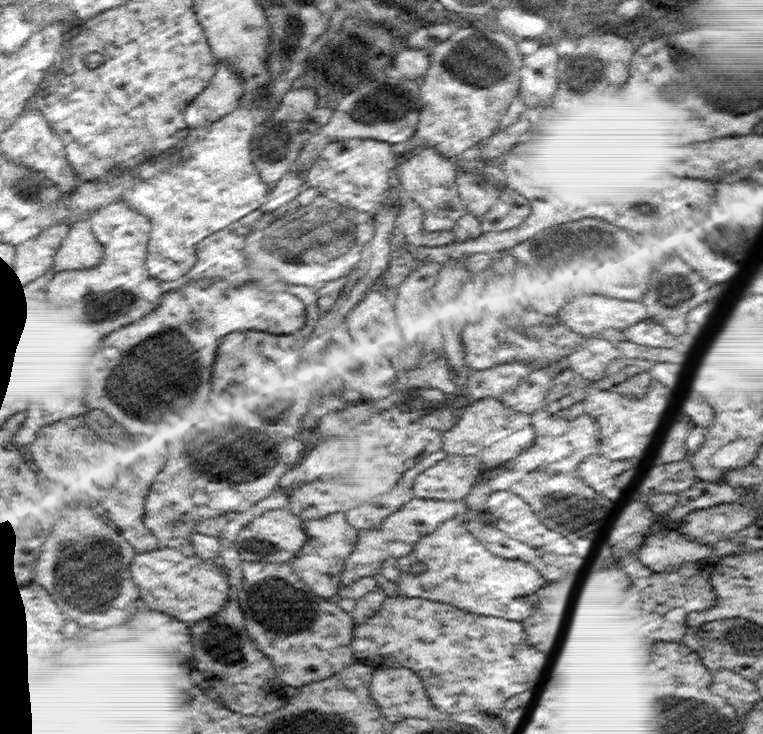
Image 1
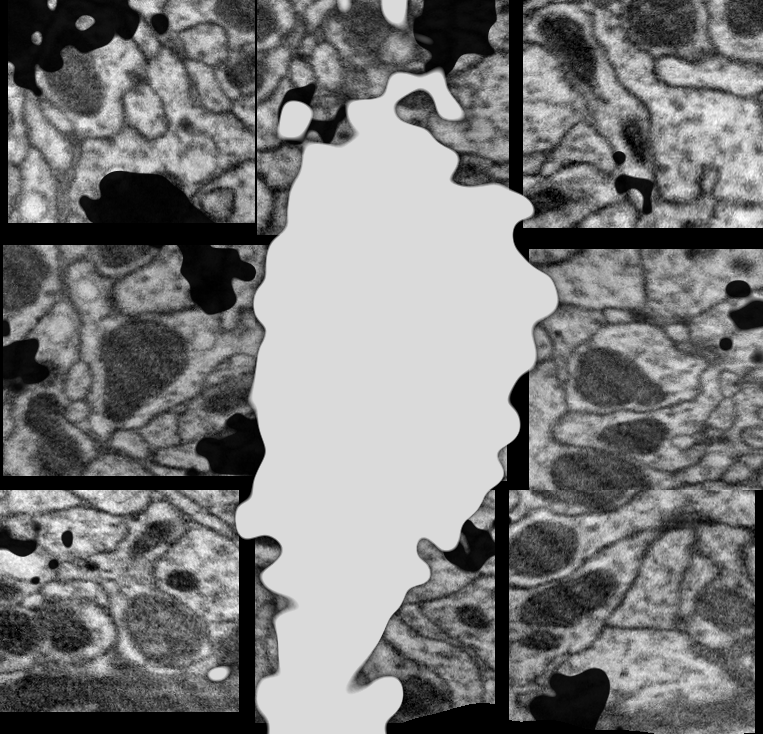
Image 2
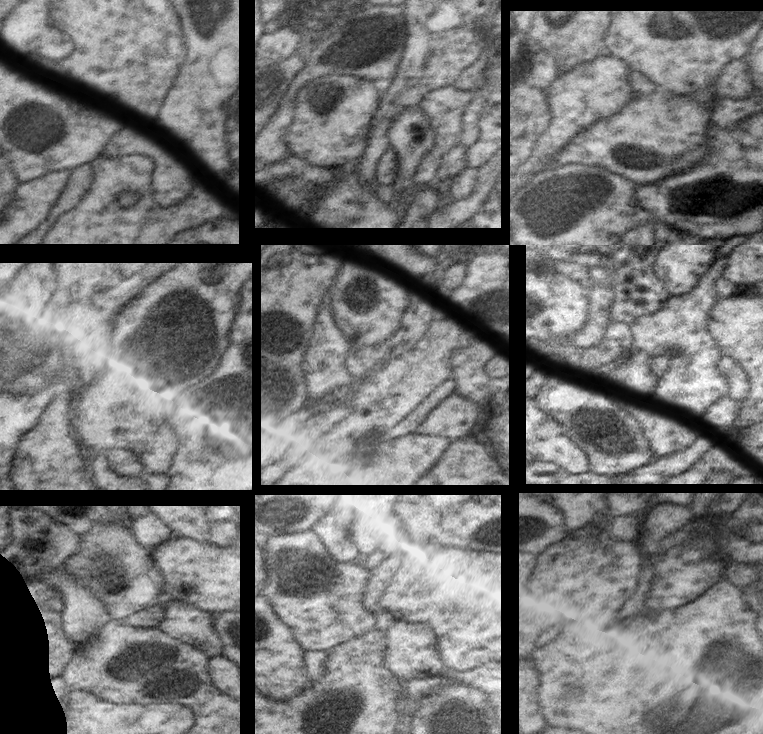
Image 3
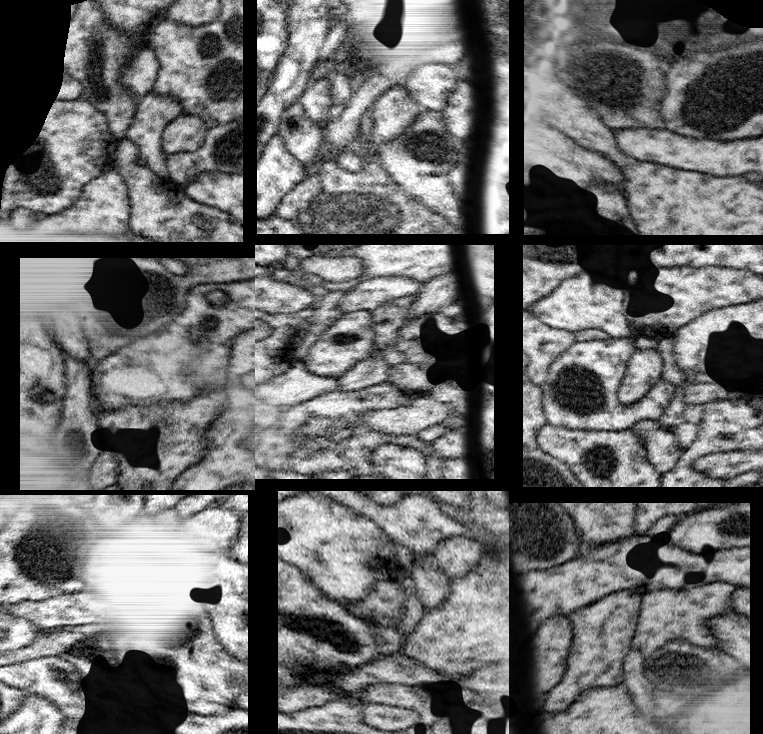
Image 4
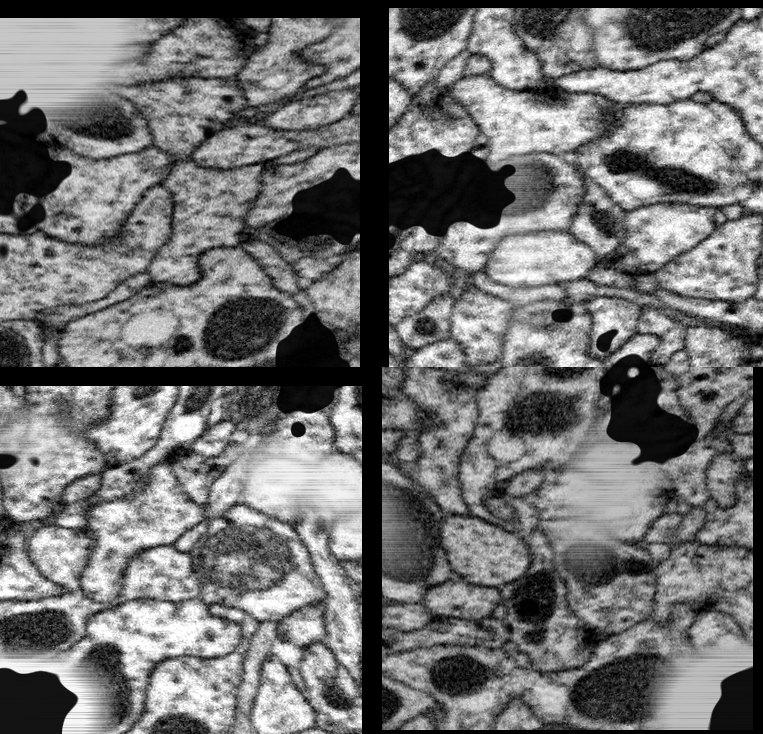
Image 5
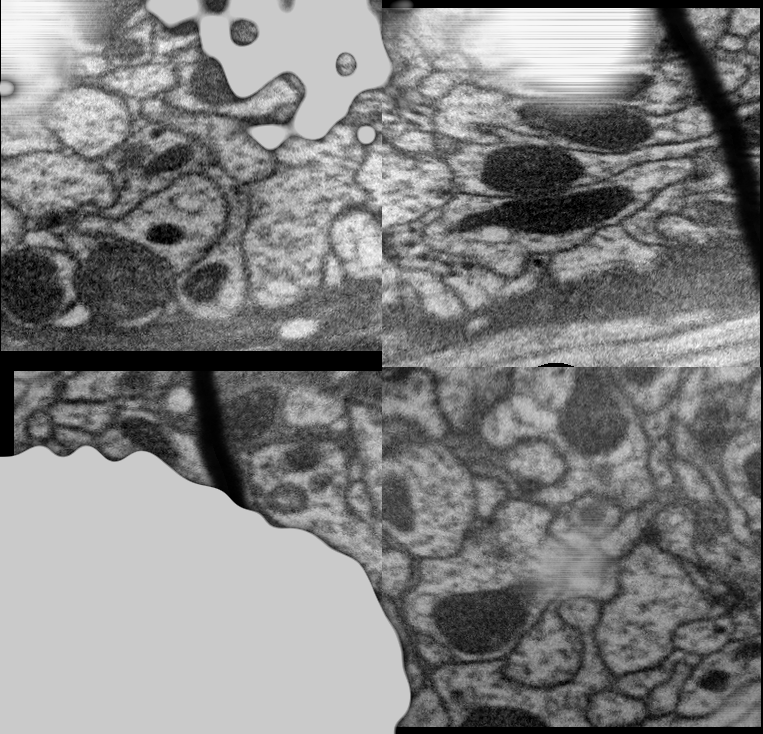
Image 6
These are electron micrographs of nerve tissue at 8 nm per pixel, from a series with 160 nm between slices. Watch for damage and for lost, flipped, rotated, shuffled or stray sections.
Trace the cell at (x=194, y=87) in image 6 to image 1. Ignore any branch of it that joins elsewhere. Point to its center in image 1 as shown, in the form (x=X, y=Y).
(x=331, y=540)

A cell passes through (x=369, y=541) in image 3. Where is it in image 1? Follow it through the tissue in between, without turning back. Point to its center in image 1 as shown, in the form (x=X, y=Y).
(x=398, y=536)

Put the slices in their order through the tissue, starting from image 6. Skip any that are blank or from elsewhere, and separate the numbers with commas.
6, 2, 4, 5, 1, 3

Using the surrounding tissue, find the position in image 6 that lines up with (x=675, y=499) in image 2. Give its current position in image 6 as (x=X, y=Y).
(x=690, y=146)

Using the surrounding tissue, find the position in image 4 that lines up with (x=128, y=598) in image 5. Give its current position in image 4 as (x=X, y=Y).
(x=231, y=280)

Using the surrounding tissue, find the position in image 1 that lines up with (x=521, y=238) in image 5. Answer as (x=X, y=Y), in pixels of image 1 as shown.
(x=594, y=295)

